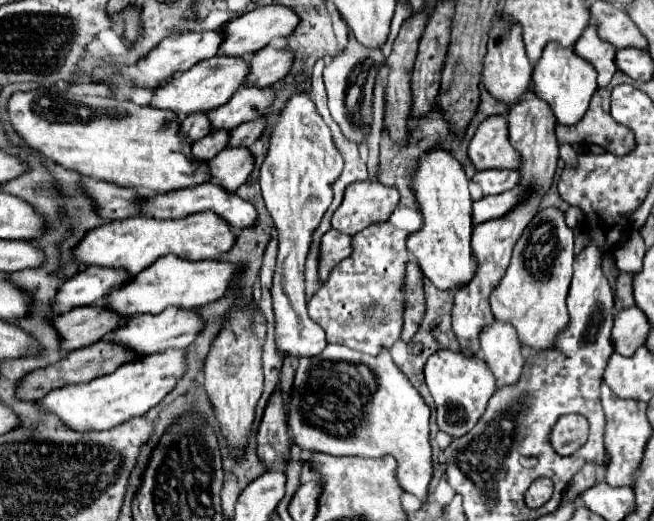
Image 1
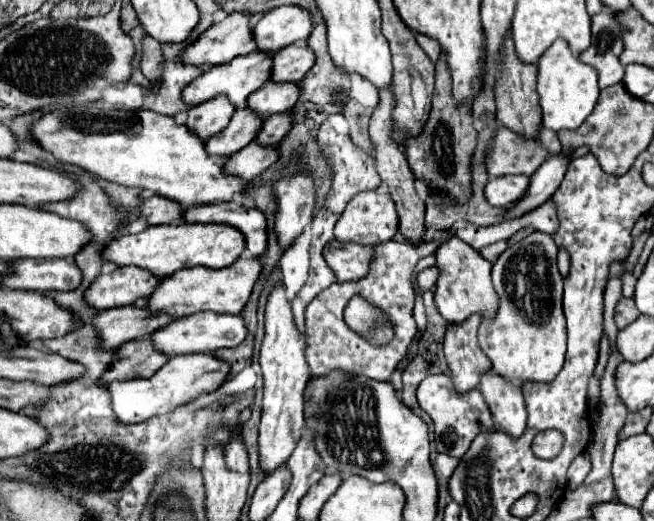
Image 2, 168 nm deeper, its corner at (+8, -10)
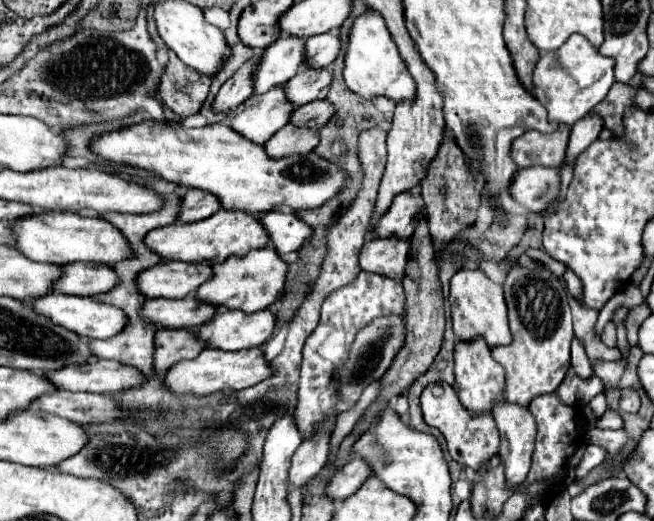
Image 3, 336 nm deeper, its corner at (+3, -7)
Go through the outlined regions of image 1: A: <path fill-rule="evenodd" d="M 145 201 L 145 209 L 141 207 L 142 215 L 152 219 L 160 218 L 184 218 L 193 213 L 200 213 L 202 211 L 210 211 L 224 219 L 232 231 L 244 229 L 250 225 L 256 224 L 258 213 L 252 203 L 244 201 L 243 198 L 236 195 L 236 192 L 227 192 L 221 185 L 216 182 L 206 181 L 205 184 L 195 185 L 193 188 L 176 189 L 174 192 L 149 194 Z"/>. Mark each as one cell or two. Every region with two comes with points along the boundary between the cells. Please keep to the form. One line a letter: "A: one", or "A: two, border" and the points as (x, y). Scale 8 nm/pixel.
A: one

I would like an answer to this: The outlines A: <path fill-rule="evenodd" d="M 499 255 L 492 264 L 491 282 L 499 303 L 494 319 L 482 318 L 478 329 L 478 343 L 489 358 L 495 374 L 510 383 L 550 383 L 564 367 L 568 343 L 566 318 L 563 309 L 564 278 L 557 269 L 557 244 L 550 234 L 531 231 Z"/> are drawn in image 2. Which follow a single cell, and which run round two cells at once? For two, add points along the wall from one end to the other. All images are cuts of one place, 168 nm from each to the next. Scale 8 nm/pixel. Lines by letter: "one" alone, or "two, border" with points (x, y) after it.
A: one

